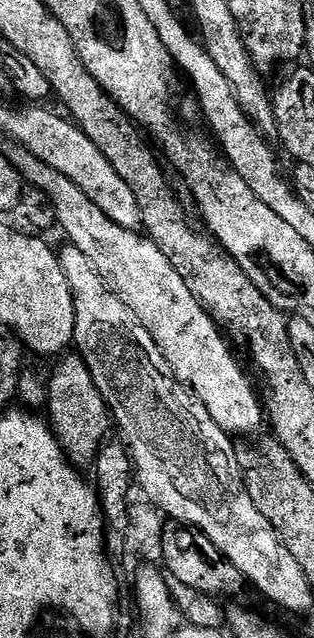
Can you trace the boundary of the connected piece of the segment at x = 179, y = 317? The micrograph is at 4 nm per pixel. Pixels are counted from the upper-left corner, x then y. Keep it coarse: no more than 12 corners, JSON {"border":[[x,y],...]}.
{"border":[[83,191],[56,213],[213,421],[265,411],[222,330],[151,238]]}

